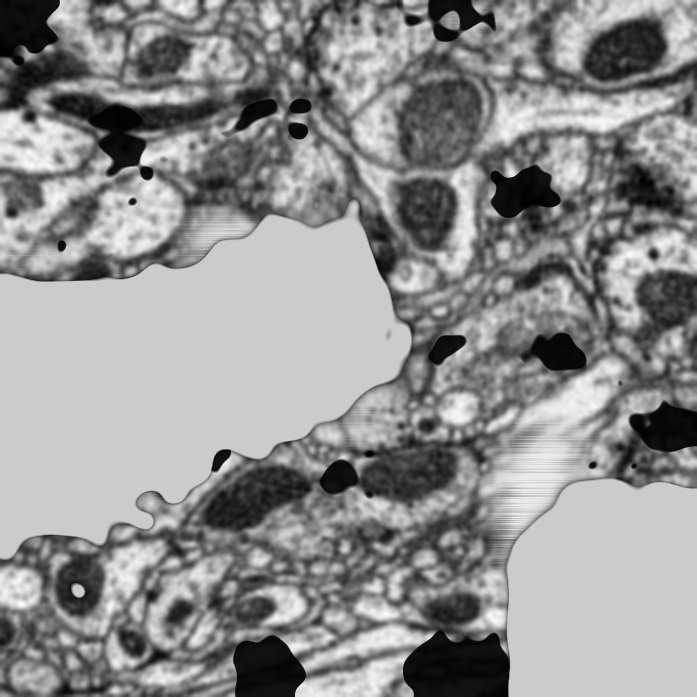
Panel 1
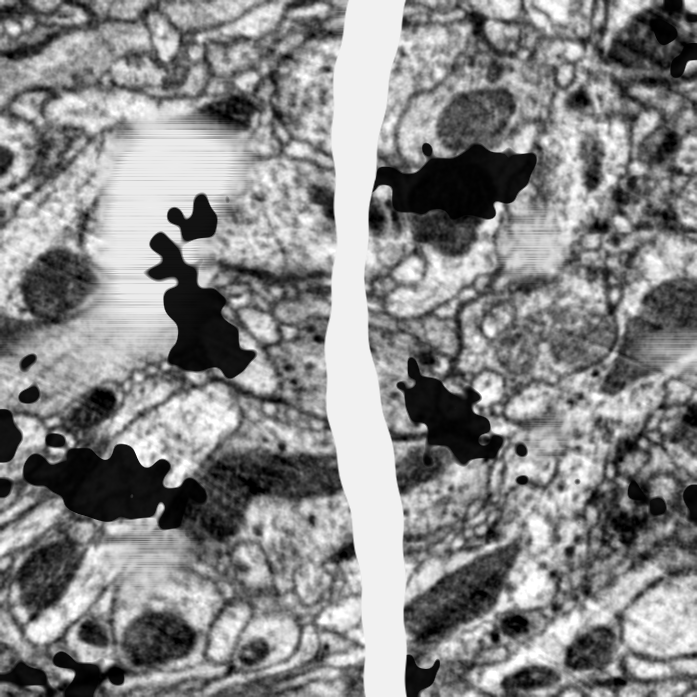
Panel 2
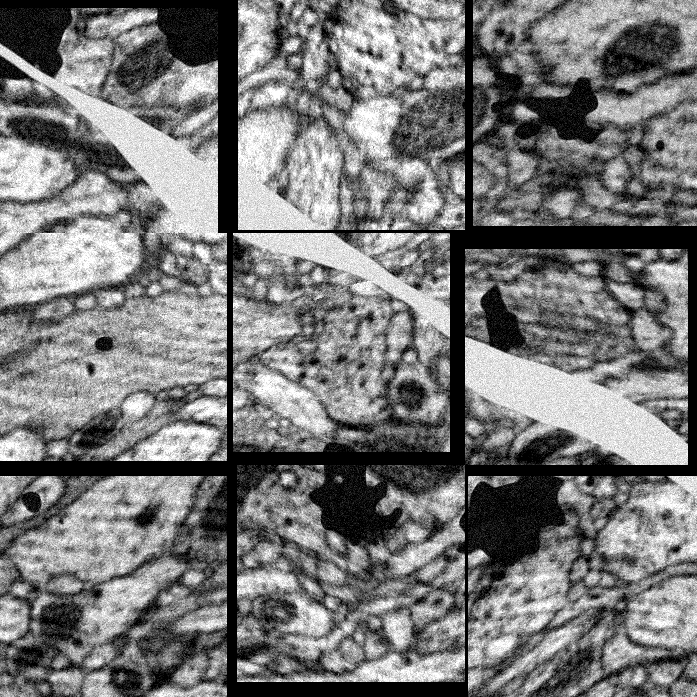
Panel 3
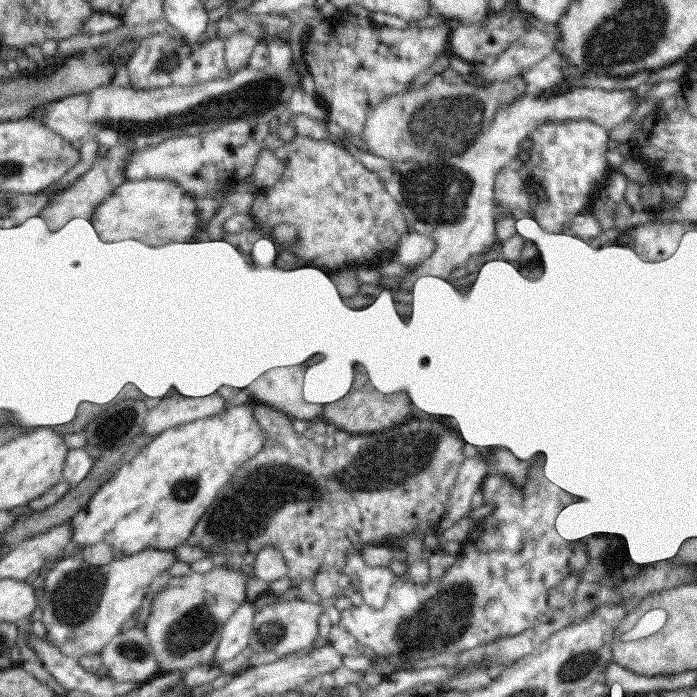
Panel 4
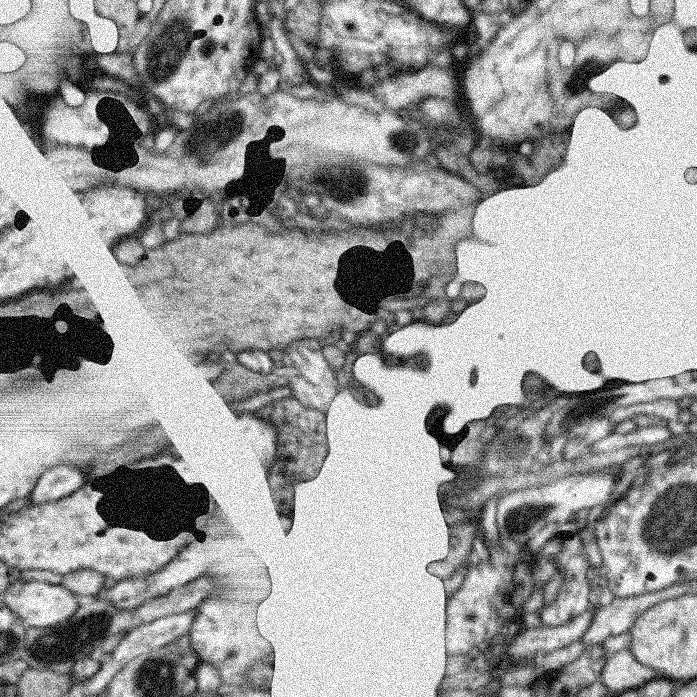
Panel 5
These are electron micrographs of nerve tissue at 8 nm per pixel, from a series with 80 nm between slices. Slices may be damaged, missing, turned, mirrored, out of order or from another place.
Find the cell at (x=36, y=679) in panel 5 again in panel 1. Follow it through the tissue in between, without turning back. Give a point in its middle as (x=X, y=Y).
(x=28, y=676)

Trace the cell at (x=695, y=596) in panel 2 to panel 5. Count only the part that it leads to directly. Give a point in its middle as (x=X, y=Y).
(x=692, y=638)

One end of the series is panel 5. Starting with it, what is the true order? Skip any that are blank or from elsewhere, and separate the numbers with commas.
5, 3, 1, 4, 2

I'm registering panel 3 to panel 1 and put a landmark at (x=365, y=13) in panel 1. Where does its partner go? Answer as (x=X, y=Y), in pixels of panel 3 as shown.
(x=380, y=12)

